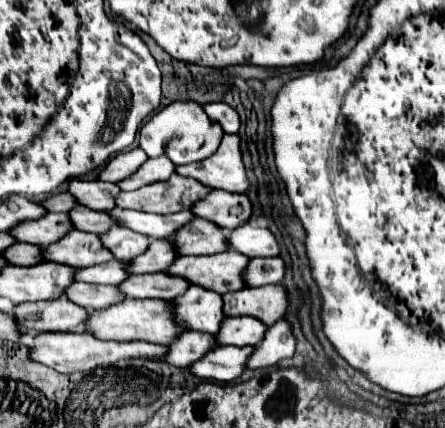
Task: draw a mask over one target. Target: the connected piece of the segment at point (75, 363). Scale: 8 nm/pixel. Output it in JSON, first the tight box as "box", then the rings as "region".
{"box":[30,333,168,373],"region":[[[40,333],[36,337],[34,347],[30,349],[30,357],[40,361],[58,373],[76,373],[76,371],[92,371],[100,365],[112,365],[120,359],[160,359],[168,353],[166,345],[156,345],[148,341],[102,341],[92,333]]]}

